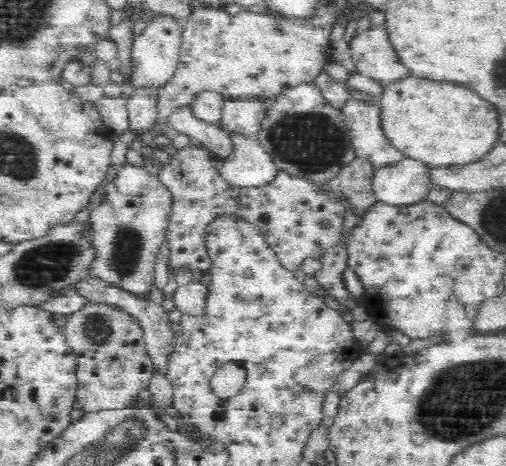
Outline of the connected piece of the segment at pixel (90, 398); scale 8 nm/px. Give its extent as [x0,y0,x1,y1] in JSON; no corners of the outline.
[64,302,154,413]

